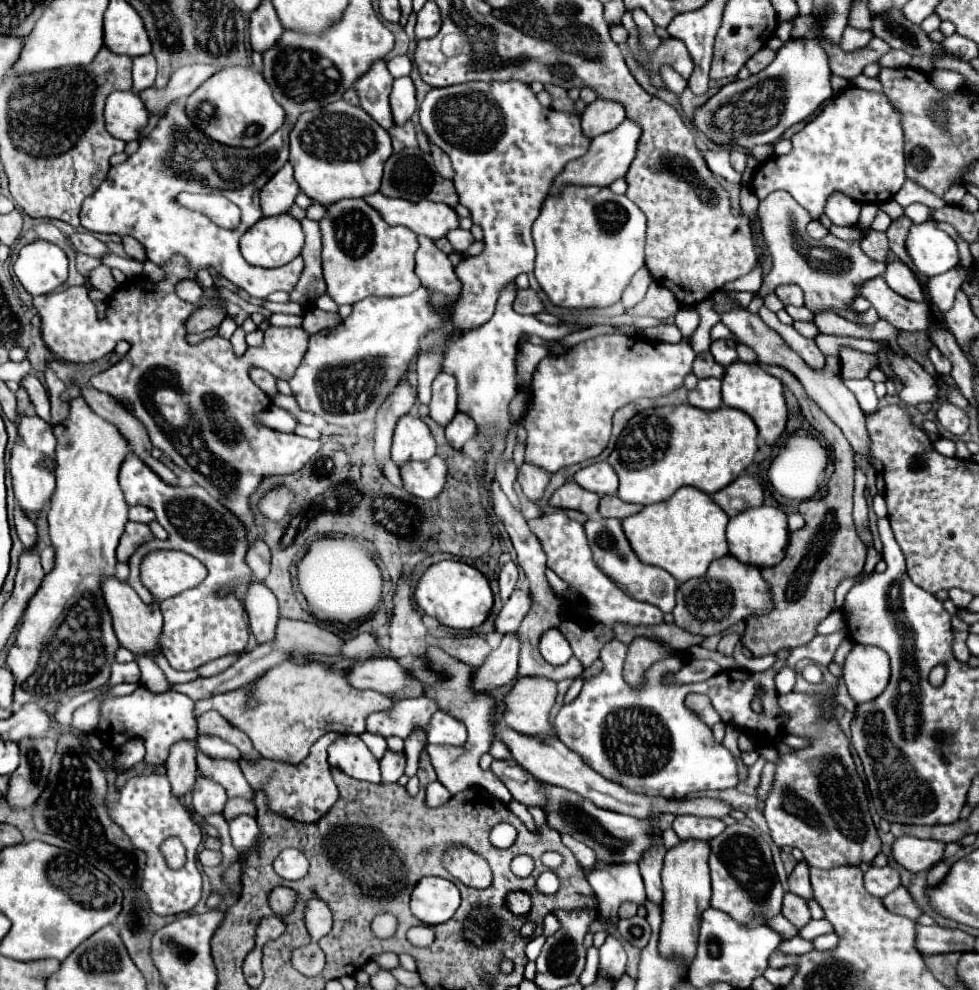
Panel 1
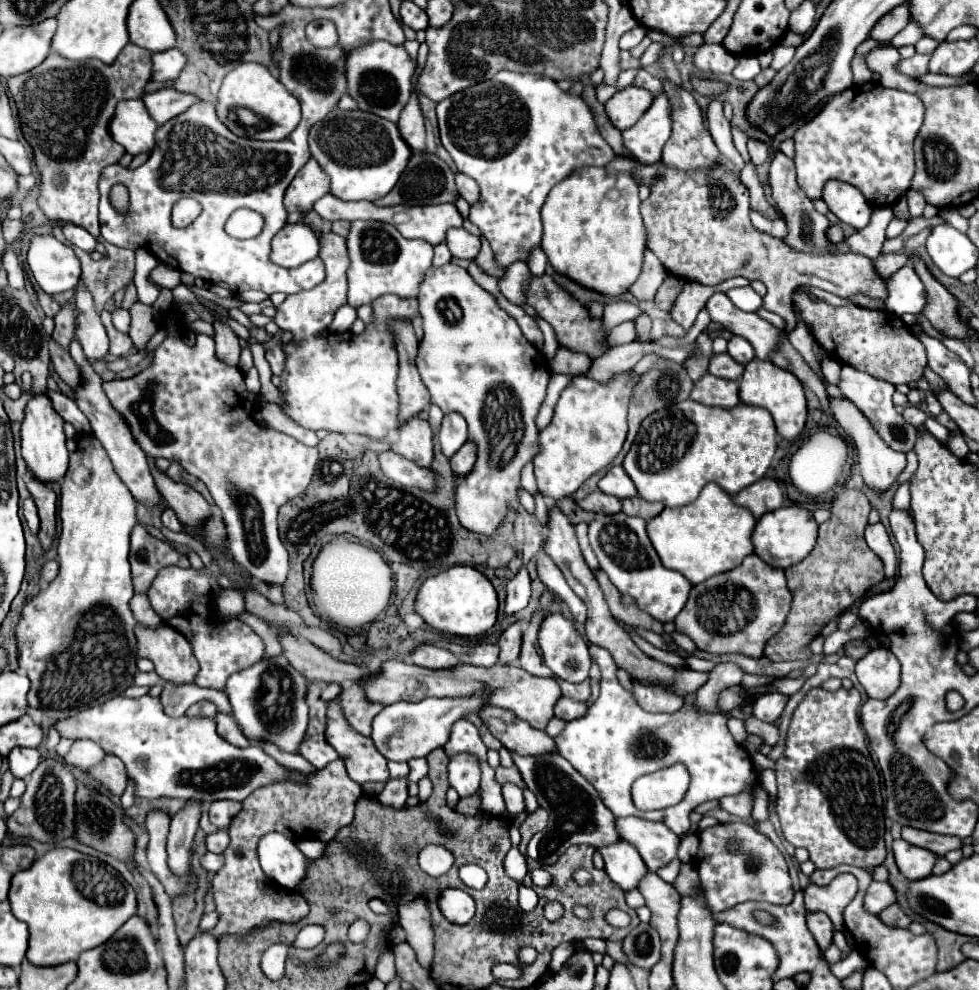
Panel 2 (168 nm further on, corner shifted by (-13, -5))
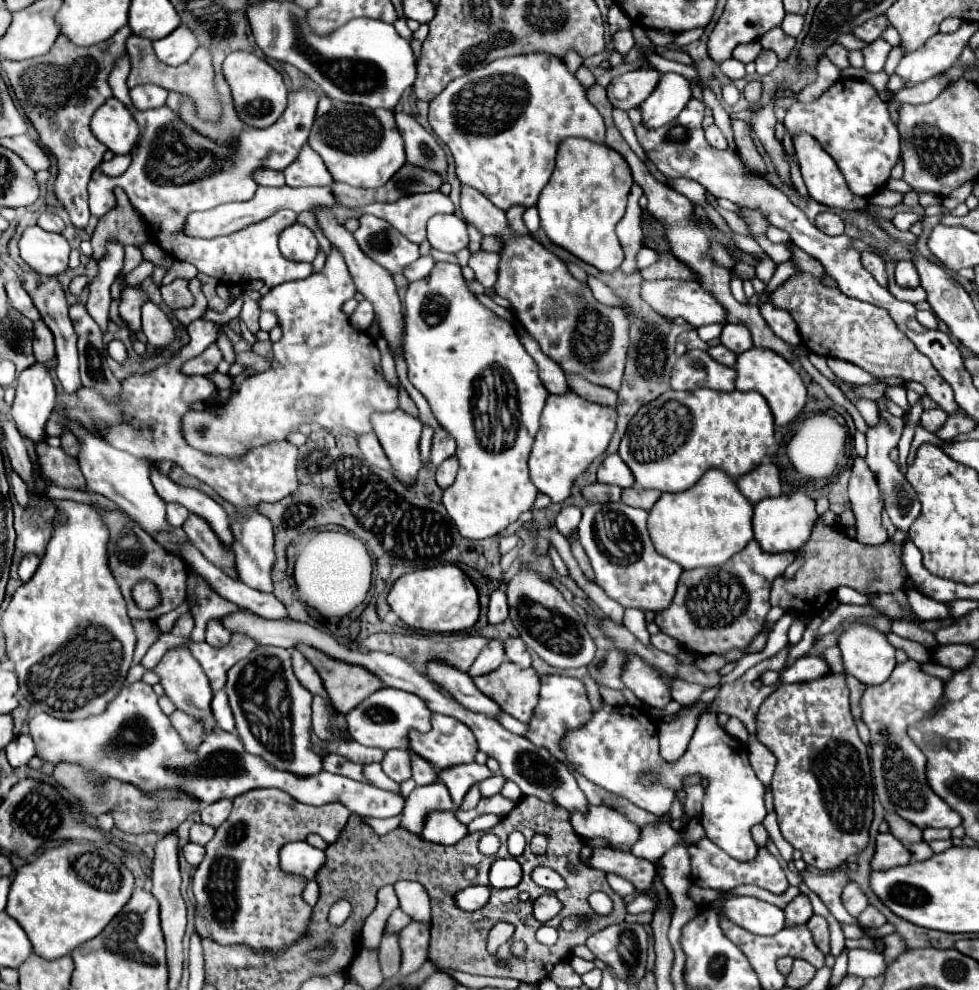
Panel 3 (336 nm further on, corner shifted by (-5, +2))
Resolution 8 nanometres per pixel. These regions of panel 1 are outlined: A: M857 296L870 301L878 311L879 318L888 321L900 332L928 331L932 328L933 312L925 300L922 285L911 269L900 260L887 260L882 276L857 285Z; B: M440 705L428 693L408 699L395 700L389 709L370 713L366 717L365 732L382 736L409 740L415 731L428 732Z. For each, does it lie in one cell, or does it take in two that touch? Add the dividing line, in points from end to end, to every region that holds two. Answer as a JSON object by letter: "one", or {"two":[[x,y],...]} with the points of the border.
{"A":{"two":[[880,276],[902,296],[915,301],[924,300]]},"B":"one"}

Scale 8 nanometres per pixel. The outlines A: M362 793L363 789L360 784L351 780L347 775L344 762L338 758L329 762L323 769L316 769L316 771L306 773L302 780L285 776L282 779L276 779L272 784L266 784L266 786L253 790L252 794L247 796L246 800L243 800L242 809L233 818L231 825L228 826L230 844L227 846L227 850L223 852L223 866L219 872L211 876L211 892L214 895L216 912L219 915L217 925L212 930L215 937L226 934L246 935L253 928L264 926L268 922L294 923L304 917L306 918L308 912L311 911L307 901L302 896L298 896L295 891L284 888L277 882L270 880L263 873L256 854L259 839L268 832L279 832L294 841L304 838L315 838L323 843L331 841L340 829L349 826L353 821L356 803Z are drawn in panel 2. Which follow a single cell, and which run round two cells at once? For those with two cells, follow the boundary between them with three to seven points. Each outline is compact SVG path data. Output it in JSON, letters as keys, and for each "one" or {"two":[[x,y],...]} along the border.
{"A":"one"}

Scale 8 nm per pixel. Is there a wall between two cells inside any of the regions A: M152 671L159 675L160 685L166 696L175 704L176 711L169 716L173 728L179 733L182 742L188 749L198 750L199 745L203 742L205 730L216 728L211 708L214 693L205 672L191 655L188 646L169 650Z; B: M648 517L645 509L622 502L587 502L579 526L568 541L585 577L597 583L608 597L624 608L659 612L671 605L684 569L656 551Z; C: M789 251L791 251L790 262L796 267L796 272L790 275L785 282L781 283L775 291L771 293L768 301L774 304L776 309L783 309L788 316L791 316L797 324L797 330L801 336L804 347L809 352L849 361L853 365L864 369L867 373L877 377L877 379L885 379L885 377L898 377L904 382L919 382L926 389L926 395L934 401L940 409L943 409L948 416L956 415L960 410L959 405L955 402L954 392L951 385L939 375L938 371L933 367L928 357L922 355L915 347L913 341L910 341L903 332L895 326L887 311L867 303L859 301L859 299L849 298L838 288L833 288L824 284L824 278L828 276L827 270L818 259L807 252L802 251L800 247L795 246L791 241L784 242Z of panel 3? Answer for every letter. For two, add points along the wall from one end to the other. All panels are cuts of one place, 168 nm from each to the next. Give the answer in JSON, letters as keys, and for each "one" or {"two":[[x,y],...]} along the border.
{"A":{"two":[[176,710],[179,709],[188,714],[204,730]]},"B":{"two":[[577,531],[577,538],[590,564],[594,581]]},"C":"one"}

